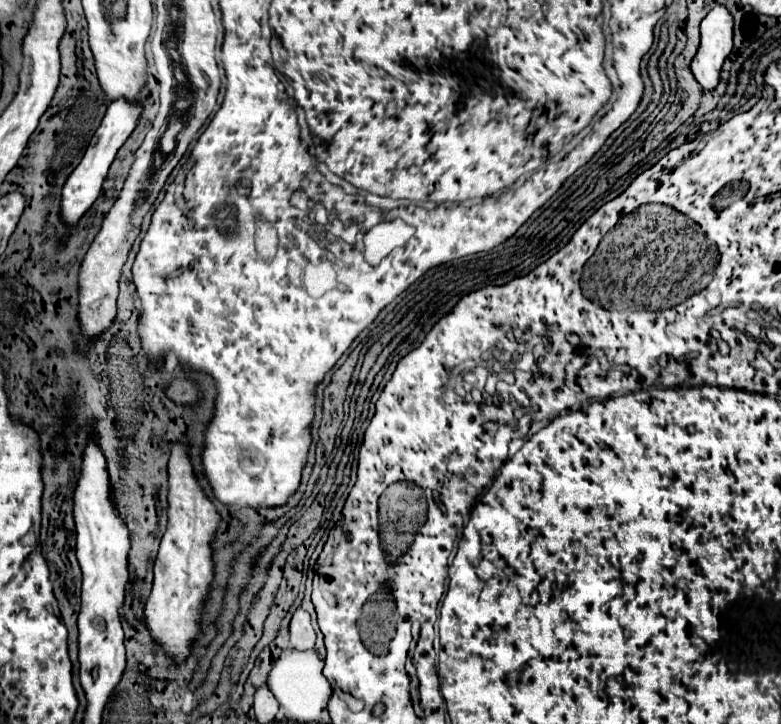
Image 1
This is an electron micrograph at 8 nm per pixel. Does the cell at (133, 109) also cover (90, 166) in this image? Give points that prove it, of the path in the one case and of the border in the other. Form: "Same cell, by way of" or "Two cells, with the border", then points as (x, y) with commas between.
Same cell, by way of (106, 137)

